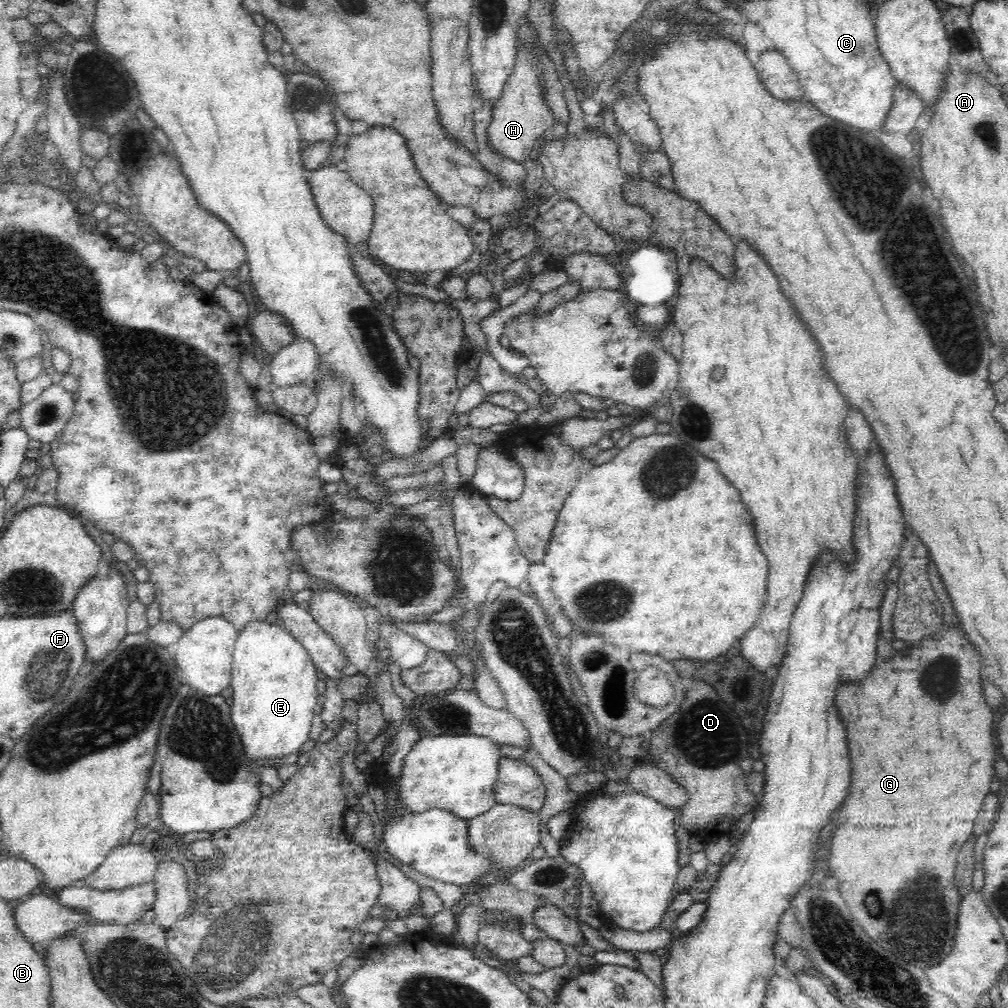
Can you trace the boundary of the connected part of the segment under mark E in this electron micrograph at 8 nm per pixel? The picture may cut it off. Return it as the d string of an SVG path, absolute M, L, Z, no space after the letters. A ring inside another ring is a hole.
M266 619L250 620L238 633L233 650L231 666L231 687L233 696L230 699L231 715L237 732L243 739L245 752L252 761L281 759L300 748L309 740L314 708L318 700L318 682L320 674L306 647L297 641L283 624L272 624Z

